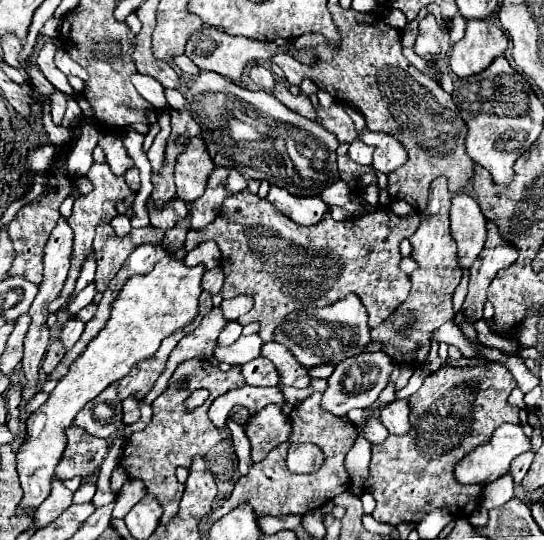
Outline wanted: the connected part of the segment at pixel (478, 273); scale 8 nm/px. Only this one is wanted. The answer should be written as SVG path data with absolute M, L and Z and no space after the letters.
M493 221L487 223L487 243L481 251L481 255L471 265L471 281L469 281L469 293L465 297L465 311L471 315L471 319L483 317L483 303L487 287L491 279L505 267L509 267L518 257L516 247L511 247L501 235Z

